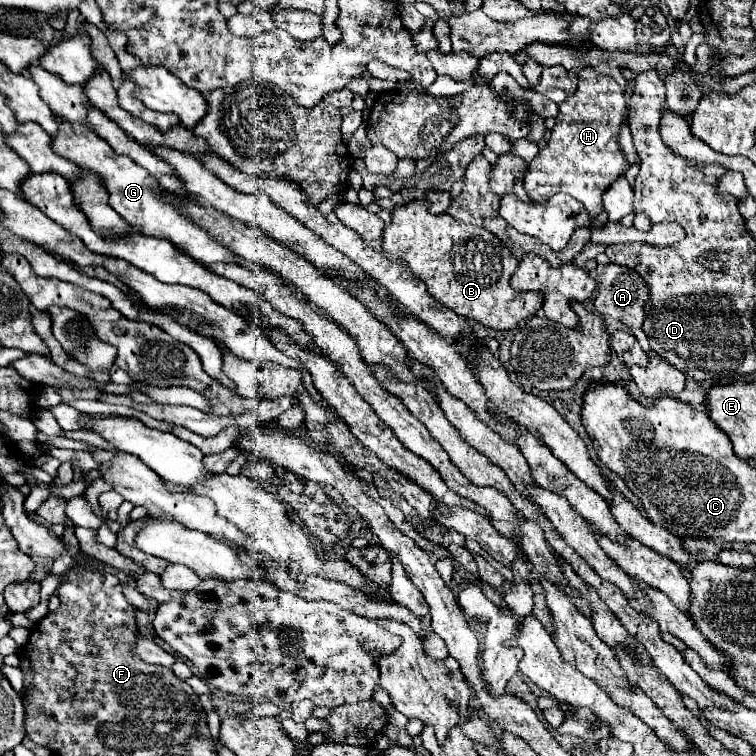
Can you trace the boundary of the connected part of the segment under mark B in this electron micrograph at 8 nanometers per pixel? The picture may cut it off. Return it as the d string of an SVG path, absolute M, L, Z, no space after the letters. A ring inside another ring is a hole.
M427 200L409 202L403 206L395 206L391 212L393 220L383 230L383 250L389 258L403 260L405 266L411 268L411 272L427 284L427 292L439 300L443 306L451 308L455 314L463 318L471 318L483 326L495 328L495 330L509 330L517 326L517 322L533 316L543 306L541 292L517 292L509 286L509 278L513 276L517 268L515 256L505 248L505 244L487 232L481 226L473 224L461 224L453 220L449 214L431 214Z

